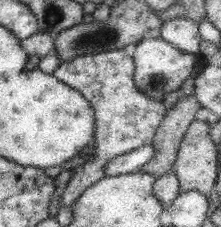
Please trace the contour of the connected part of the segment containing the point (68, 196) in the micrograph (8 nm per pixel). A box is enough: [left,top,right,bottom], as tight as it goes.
[52,50,168,207]

